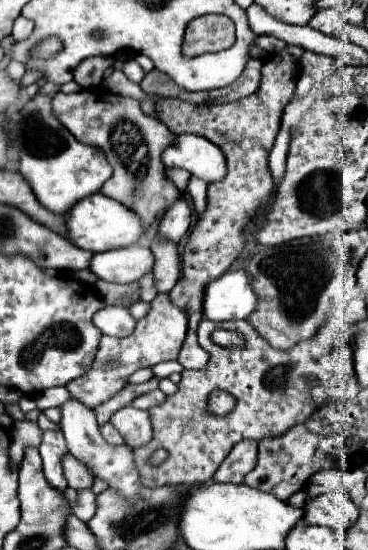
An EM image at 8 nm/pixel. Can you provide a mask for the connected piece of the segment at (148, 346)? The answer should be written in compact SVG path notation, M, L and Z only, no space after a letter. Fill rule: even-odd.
M167 292L159 294L151 302L151 312L137 322L137 328L131 336L125 336L125 338L103 336L101 338L101 344L99 344L91 370L87 374L83 374L81 378L75 378L73 382L67 382L67 390L75 398L79 398L83 404L87 404L89 408L95 408L97 404L109 400L115 392L119 392L135 370L151 368L165 360L175 360L183 346L183 340L187 334L187 324L189 324L187 314L171 302L169 294Z

